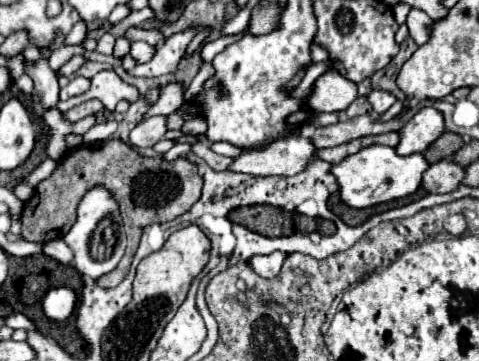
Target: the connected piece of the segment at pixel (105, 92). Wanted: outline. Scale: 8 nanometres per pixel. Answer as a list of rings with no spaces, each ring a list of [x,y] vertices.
[[[112,70],[98,72],[98,74],[92,78],[92,84],[98,84],[98,88],[92,88],[92,90],[84,92],[84,94],[80,94],[80,96],[74,96],[74,98],[70,98],[70,100],[66,100],[66,102],[58,102],[58,108],[60,108],[62,112],[66,112],[66,110],[70,110],[70,108],[74,108],[74,106],[78,106],[78,104],[82,104],[82,102],[86,102],[86,100],[98,98],[98,100],[112,112],[120,100],[128,100],[130,104],[136,102],[136,100],[140,100],[140,94],[138,94],[136,86],[122,82],[122,80],[116,76],[116,72],[112,72]]]

